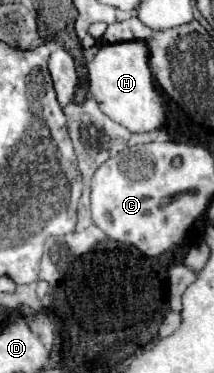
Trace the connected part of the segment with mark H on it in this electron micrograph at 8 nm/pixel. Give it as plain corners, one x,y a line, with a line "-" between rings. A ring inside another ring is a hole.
140,41
106,43
98,49
94,61
88,63
90,93
98,101
100,109
116,123
124,125
132,133
158,131
166,123
164,99
154,83
148,67
148,51

